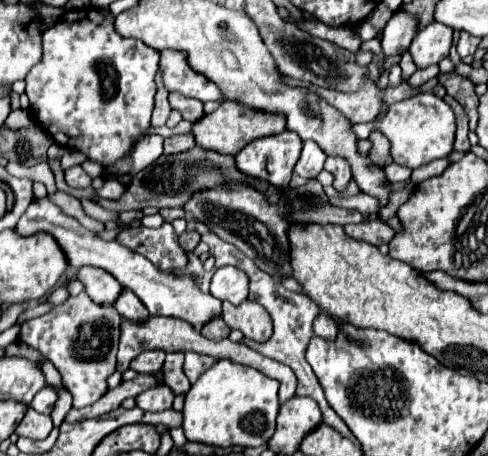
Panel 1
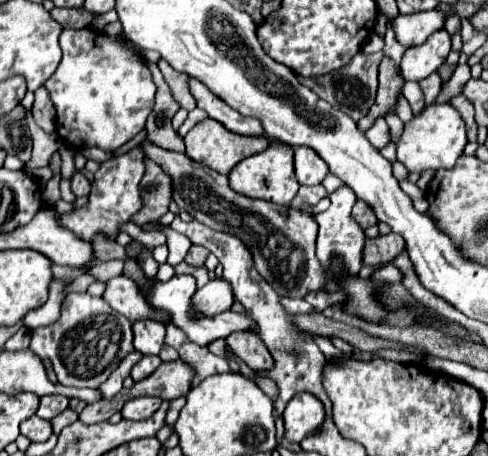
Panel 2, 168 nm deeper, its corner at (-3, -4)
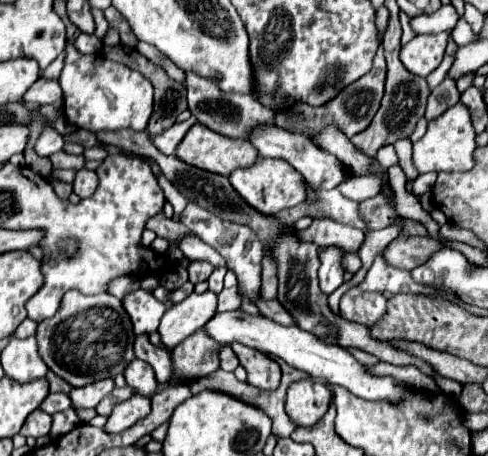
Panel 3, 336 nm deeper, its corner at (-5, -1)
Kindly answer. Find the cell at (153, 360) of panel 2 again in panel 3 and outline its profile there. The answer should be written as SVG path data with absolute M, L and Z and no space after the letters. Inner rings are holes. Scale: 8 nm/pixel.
M134 359L124 371L124 379L126 379L126 385L132 387L134 393L138 393L138 395L152 397L158 391L154 371L150 369L150 365L146 365L146 361Z

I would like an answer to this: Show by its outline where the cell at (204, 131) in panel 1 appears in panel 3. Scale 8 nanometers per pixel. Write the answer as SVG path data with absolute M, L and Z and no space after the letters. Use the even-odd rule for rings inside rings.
M194 123L188 129L188 133L184 135L184 139L176 147L174 155L180 161L184 161L184 163L188 163L192 167L204 169L208 173L218 173L218 175L224 175L224 177L228 177L236 169L252 167L256 163L256 159L258 159L258 151L252 147L252 143L248 143L248 141L230 141L228 137L216 135L214 131L206 129L202 123Z

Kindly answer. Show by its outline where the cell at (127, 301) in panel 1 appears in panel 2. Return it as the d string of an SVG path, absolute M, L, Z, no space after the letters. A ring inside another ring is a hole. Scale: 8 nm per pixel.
M138 320L132 324L134 332L134 348L142 354L158 354L164 346L166 338L166 324L158 320Z

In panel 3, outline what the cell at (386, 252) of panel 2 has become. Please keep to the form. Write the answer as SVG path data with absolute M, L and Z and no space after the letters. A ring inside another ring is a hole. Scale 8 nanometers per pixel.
M398 237L386 247L386 261L398 265L398 269L414 269L426 263L442 247L446 245L432 237Z

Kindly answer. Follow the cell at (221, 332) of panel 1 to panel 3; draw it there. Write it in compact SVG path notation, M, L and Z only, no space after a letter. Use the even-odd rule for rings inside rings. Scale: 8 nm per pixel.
M226 345L226 347L220 349L220 367L222 367L224 371L234 371L234 369L238 367L238 357L236 357L236 353L230 349L230 345Z

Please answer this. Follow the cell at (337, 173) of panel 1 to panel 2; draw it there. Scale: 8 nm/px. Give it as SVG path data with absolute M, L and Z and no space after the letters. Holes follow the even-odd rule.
M342 184L338 190L334 190L330 194L330 200L332 200L330 208L326 212L322 212L322 214L316 216L316 222L320 226L320 230L318 230L318 242L316 242L316 256L322 262L322 266L326 266L326 270L328 270L330 256L338 254L342 258L346 270L350 274L356 274L360 270L360 266L362 266L360 256L362 256L362 246L364 246L364 232L350 218L350 210L352 210L352 206L356 202L356 194L352 192L352 188L348 188L348 184Z

